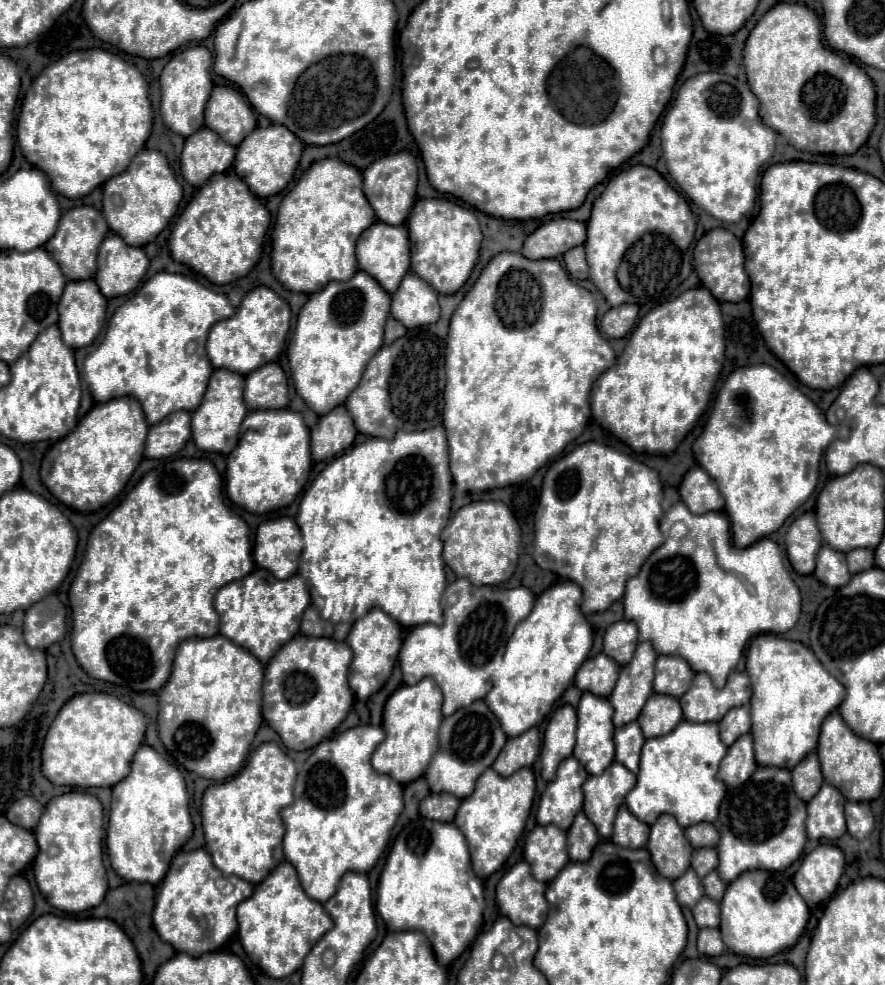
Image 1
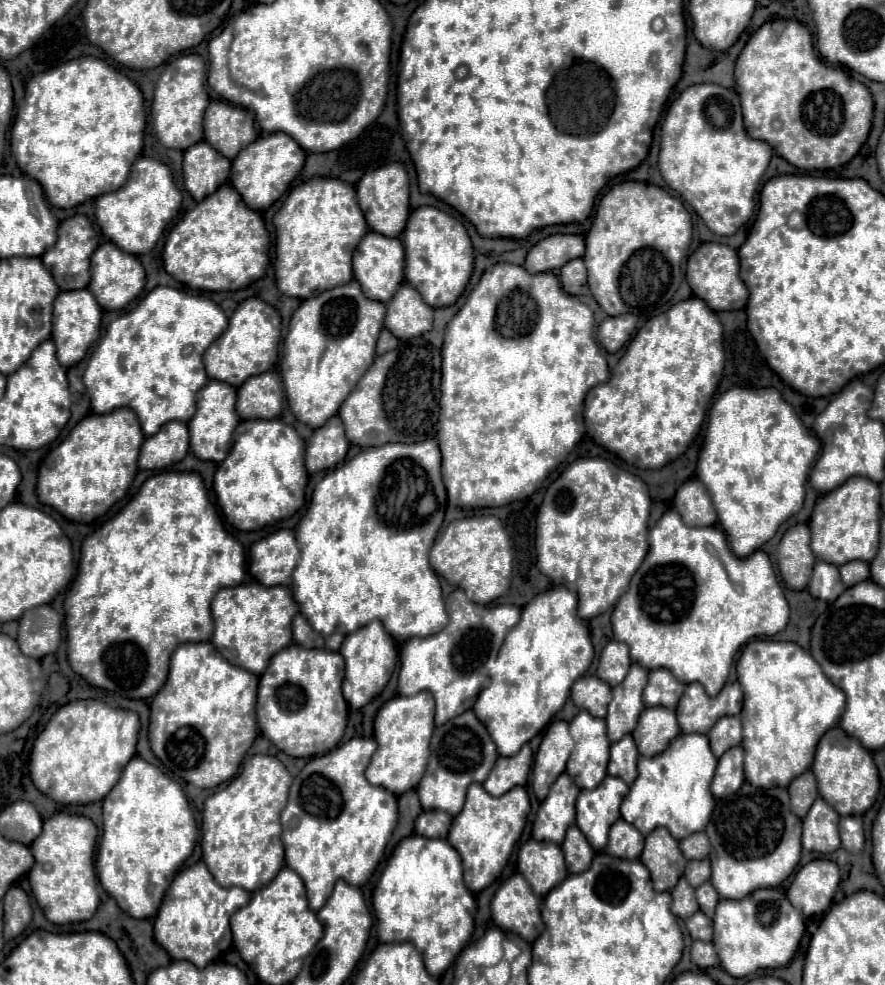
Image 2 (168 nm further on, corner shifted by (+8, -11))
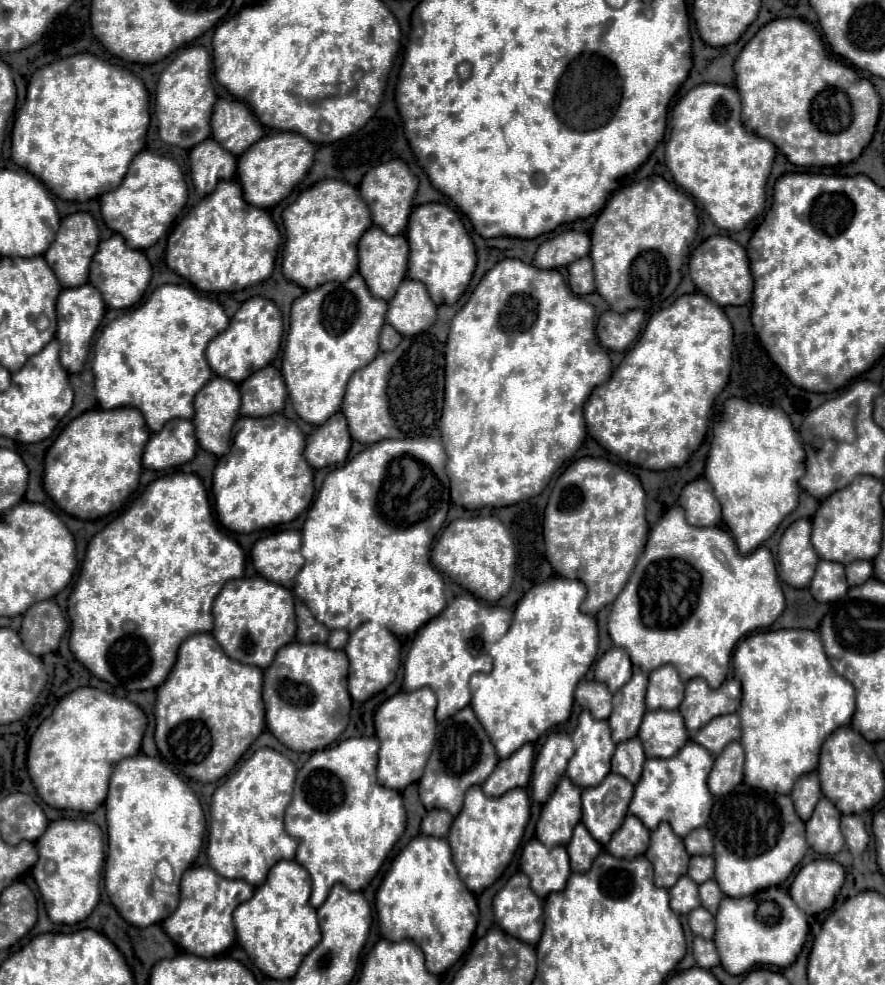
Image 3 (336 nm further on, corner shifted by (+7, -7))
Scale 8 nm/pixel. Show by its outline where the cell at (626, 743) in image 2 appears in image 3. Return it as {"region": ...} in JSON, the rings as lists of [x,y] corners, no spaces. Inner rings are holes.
{"region":[[[633,737],[617,745],[617,751],[611,759],[611,771],[627,777],[631,783],[637,783],[643,771],[643,761],[645,761],[643,745],[639,743],[637,737]]]}

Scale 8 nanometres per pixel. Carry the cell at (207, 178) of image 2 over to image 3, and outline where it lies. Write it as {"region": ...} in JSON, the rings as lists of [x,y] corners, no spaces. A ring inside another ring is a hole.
{"region":[[[205,139],[189,153],[193,185],[199,195],[209,195],[221,179],[233,179],[237,157],[219,147],[215,139]]]}

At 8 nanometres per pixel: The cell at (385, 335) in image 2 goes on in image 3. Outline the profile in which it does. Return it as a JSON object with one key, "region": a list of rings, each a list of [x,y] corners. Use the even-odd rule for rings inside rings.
{"region":[[[389,323],[383,325],[383,331],[381,331],[381,351],[393,351],[399,343],[401,343],[403,335],[399,335]]]}

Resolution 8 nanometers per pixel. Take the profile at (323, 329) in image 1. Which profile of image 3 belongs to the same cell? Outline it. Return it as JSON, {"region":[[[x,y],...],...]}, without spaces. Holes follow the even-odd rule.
{"region":[[[355,273],[345,283],[337,283],[337,281],[325,283],[313,291],[305,291],[301,297],[293,301],[291,325],[283,351],[283,379],[293,409],[303,421],[311,425],[323,425],[335,411],[339,411],[351,375],[357,369],[371,363],[371,359],[375,359],[375,355],[379,353],[379,333],[385,323],[385,313],[387,313],[387,301],[375,299],[369,293],[365,279],[359,273]]]}

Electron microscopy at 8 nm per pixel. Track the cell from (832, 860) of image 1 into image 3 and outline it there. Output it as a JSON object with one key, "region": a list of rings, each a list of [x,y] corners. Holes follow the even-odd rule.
{"region":[[[817,859],[801,867],[791,883],[791,897],[809,915],[823,913],[833,907],[835,897],[845,881],[845,869],[831,859]]]}

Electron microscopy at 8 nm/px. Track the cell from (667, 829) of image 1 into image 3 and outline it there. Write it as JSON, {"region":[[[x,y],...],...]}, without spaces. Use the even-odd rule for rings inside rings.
{"region":[[[661,823],[651,833],[651,843],[645,853],[655,869],[655,885],[657,887],[673,887],[681,875],[687,873],[687,865],[691,855],[683,847],[683,839],[677,837],[669,823]]]}

